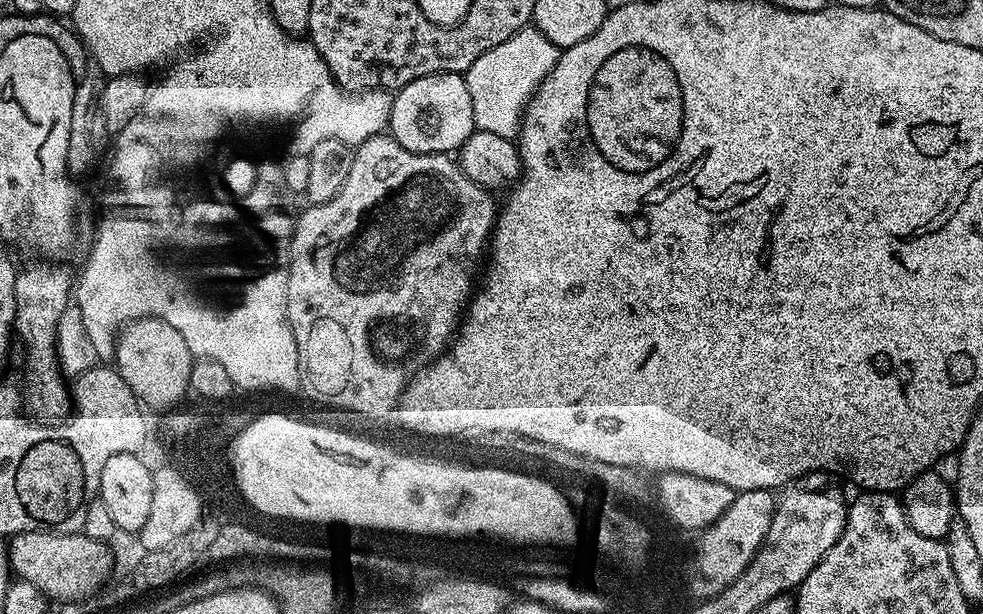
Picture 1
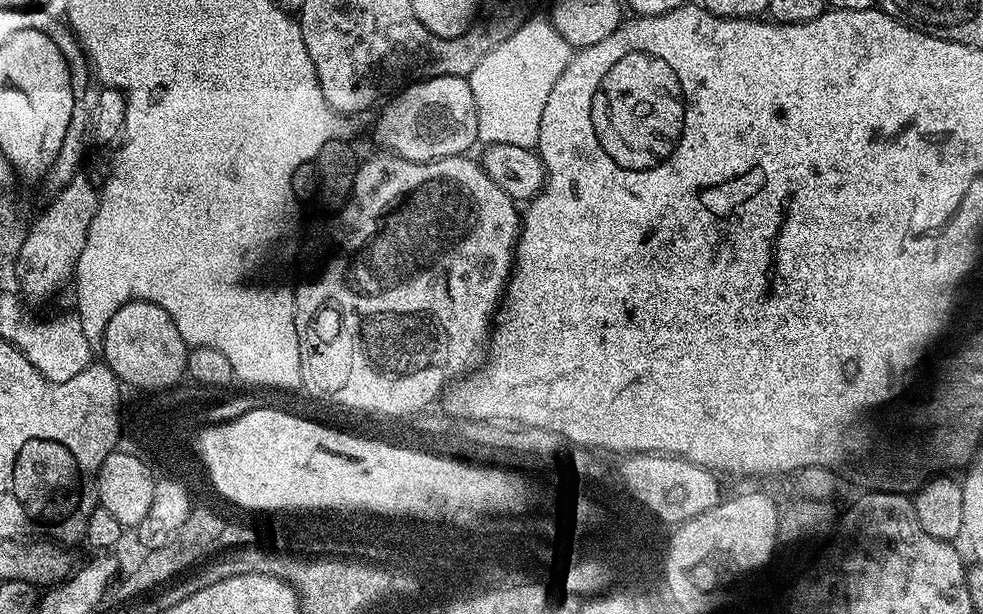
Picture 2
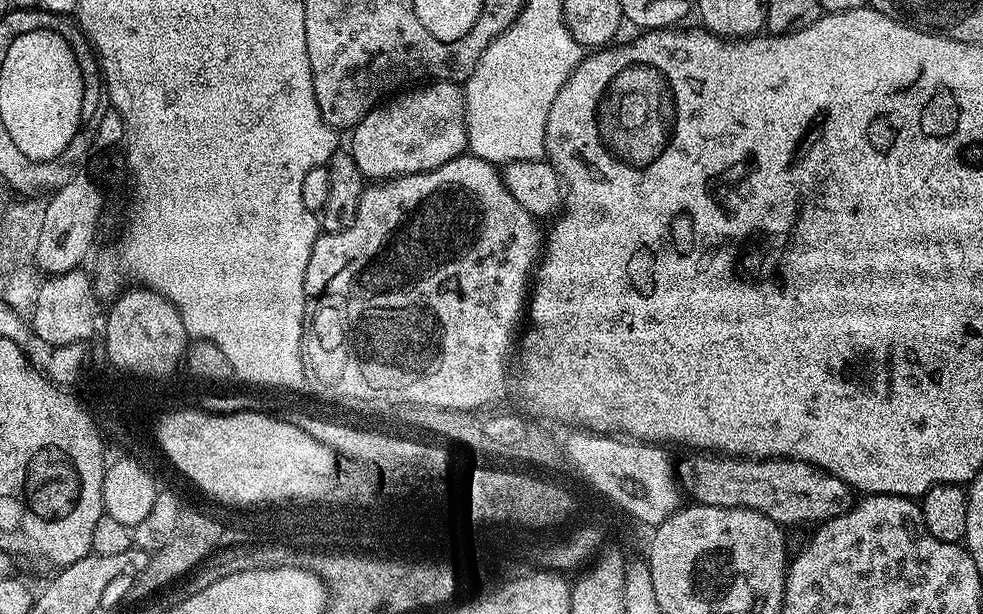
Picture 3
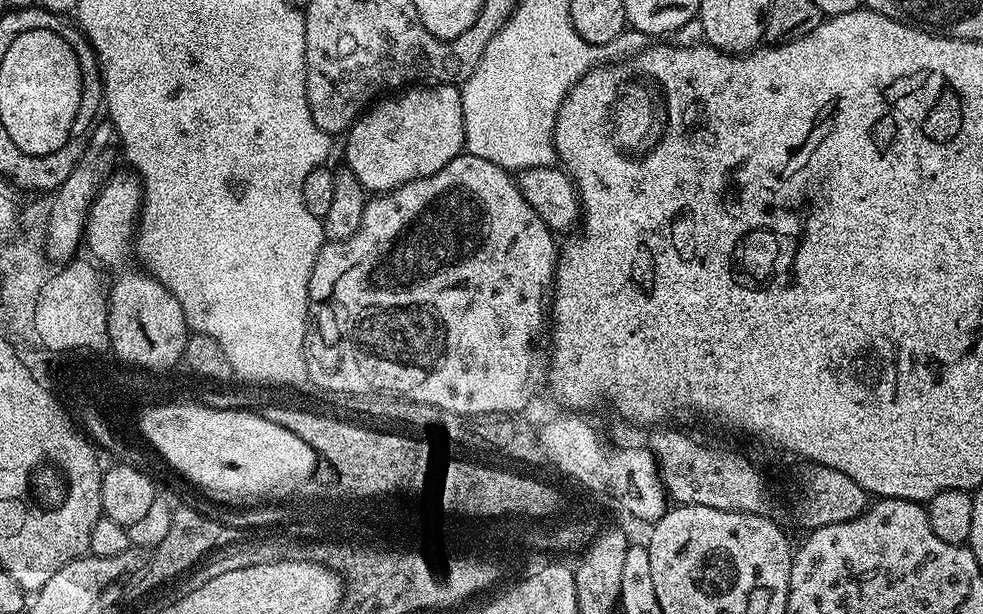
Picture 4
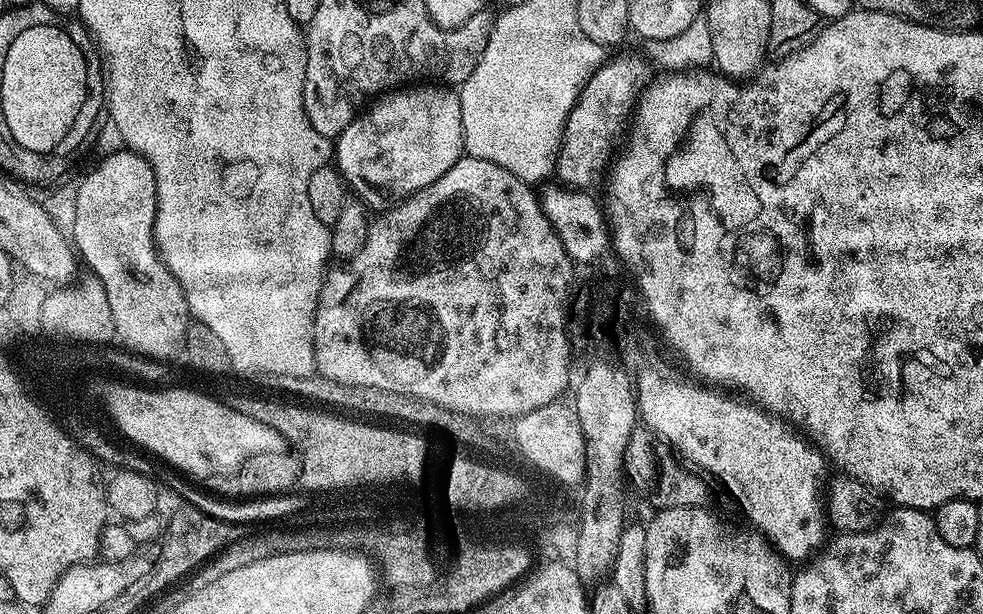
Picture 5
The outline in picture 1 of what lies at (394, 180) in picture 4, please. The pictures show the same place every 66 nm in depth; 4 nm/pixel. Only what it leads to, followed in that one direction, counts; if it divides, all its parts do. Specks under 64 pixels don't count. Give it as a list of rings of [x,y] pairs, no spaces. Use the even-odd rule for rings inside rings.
[[[439,72],[414,78],[392,98],[390,135],[406,150],[422,154],[452,154],[478,128],[478,104],[472,101],[465,77],[458,72]]]

